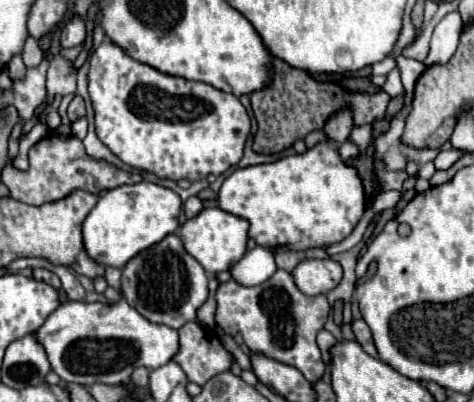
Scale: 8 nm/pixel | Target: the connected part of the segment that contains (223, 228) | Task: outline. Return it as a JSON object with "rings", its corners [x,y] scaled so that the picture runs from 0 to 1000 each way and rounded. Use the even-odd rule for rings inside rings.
{"rings":[[[443,515],[443,520],[426,520],[414,540],[388,550],[376,570],[376,585],[388,604],[388,619],[430,664],[430,674],[443,684],[456,684],[464,674],[489,669],[519,629],[523,550],[498,535],[485,535],[460,515]]]}

